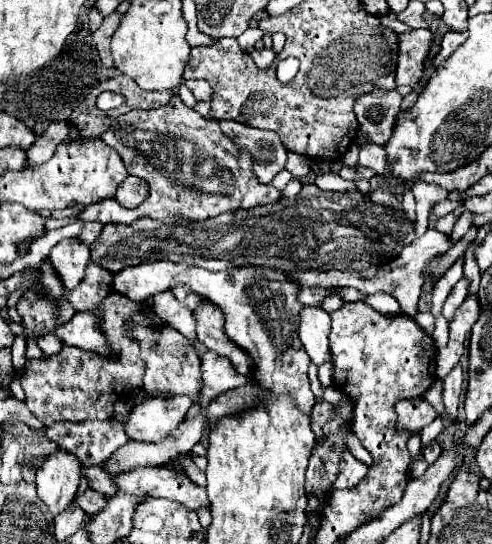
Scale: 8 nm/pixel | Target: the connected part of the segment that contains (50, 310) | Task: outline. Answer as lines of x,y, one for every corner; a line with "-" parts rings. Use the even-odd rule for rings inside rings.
35,291
31,295
25,295
17,303
17,311
23,317
23,325
29,333
27,341
27,357
43,357
43,351
39,349
37,343
33,341
37,335
45,335
55,327
55,303
51,299
39,299

